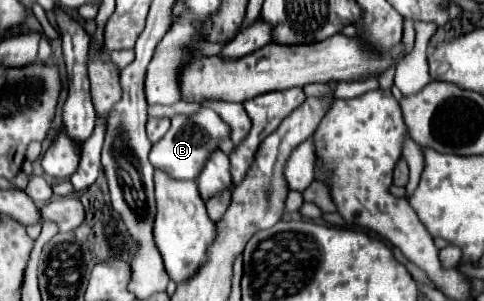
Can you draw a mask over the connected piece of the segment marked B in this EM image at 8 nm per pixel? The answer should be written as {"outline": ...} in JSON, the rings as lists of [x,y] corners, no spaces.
{"outline":[[[199,107],[199,111],[193,115],[175,115],[171,119],[171,127],[165,133],[165,137],[151,147],[149,161],[153,163],[153,167],[165,169],[165,173],[169,173],[175,179],[193,181],[199,177],[203,165],[207,163],[207,157],[211,157],[211,153],[219,149],[219,143],[223,139],[229,139],[229,135],[229,125],[213,109]]]}

